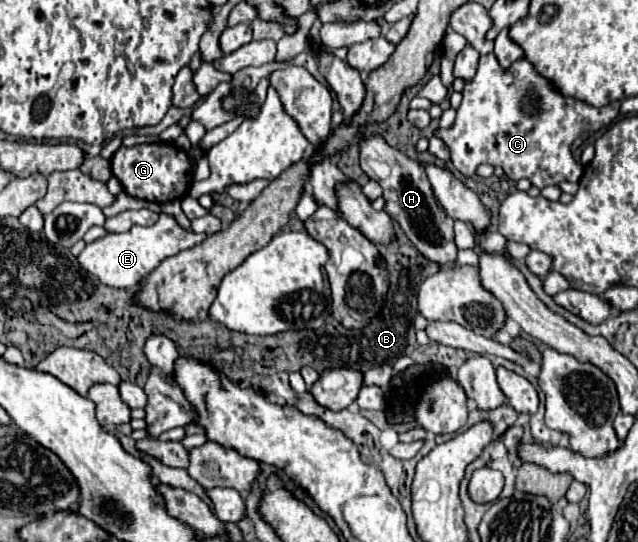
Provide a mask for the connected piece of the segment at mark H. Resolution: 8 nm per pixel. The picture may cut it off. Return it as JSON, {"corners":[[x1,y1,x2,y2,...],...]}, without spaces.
{"corners":[[380,136,368,138,360,144,360,164,362,170,376,180,384,190,386,206,384,210,402,226,412,244,432,262,440,266,456,262,456,244,454,244,454,220,440,208,432,194,432,184,428,182,426,170,416,160,410,160,400,150,388,146]]}

